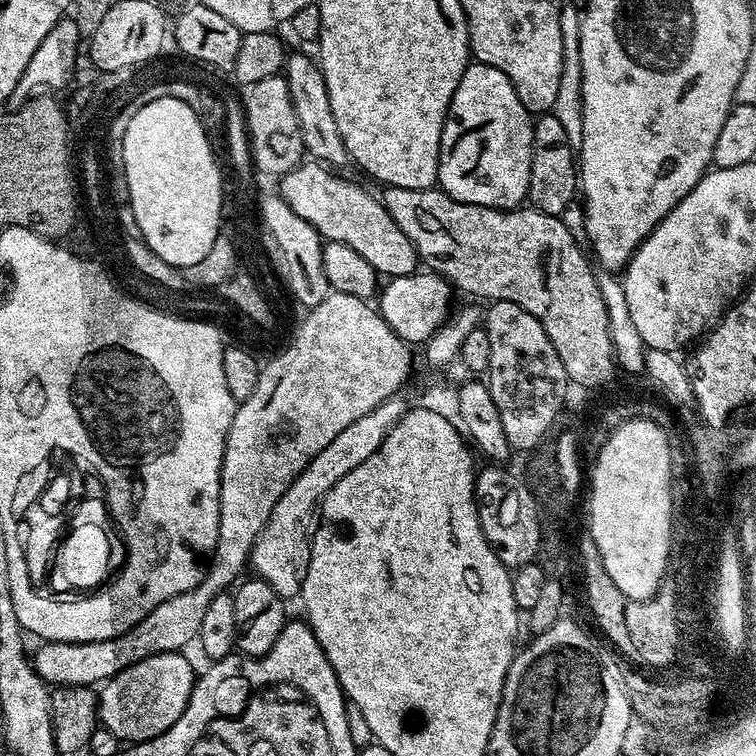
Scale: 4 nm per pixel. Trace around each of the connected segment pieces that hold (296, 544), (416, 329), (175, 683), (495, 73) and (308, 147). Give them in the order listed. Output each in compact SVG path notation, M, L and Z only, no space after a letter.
M399 395L391 396L386 402L382 402L370 414L362 414L358 422L350 422L326 450L322 450L314 459L298 474L298 478L292 480L292 485L278 498L278 506L270 514L268 524L258 534L258 538L252 547L250 568L259 579L270 582L278 595L285 598L299 597L300 588L304 584L304 572L308 569L308 552L306 551L306 536L304 540L304 523L312 516L312 511L317 511L318 505L323 501L324 495L330 491L339 480L346 478L354 466L362 466L370 454L374 454L382 446L386 434L394 430L394 426L406 411L406 404L400 401Z
M417 270L411 276L393 276L385 284L388 285L385 288L383 285L378 296L380 317L409 346L420 346L427 342L445 324L453 311L454 289L444 277L434 271Z
M167 652L154 658L139 660L134 666L123 668L117 676L113 676L99 689L99 723L112 731L120 742L153 740L170 730L170 726L174 726L174 722L182 718L182 710L186 710L192 697L192 688L196 685L197 669L192 669L192 664L186 657L184 652Z
M475 62L469 63L468 69L462 74L462 82L458 82L458 90L454 90L454 98L450 102L448 113L444 119L444 125L442 126L440 161L438 162L438 174L436 175L439 187L450 198L454 198L458 202L477 204L478 206L498 208L501 210L511 210L521 207L521 205L528 200L528 187L530 186L531 180L533 123L533 117L526 110L526 106L522 106L522 102L514 90L510 78L506 78L506 74L502 74L502 70L494 70L494 66L486 66L485 64L477 64Z
M300 52L294 53L293 56L291 53L287 57L282 75L288 82L305 153L328 166L349 163L350 157L347 150L344 149L342 134L338 134L338 122L334 122L334 110L330 110L330 94L326 90L326 82L320 72L319 63L313 57L311 60L310 57L303 56Z

